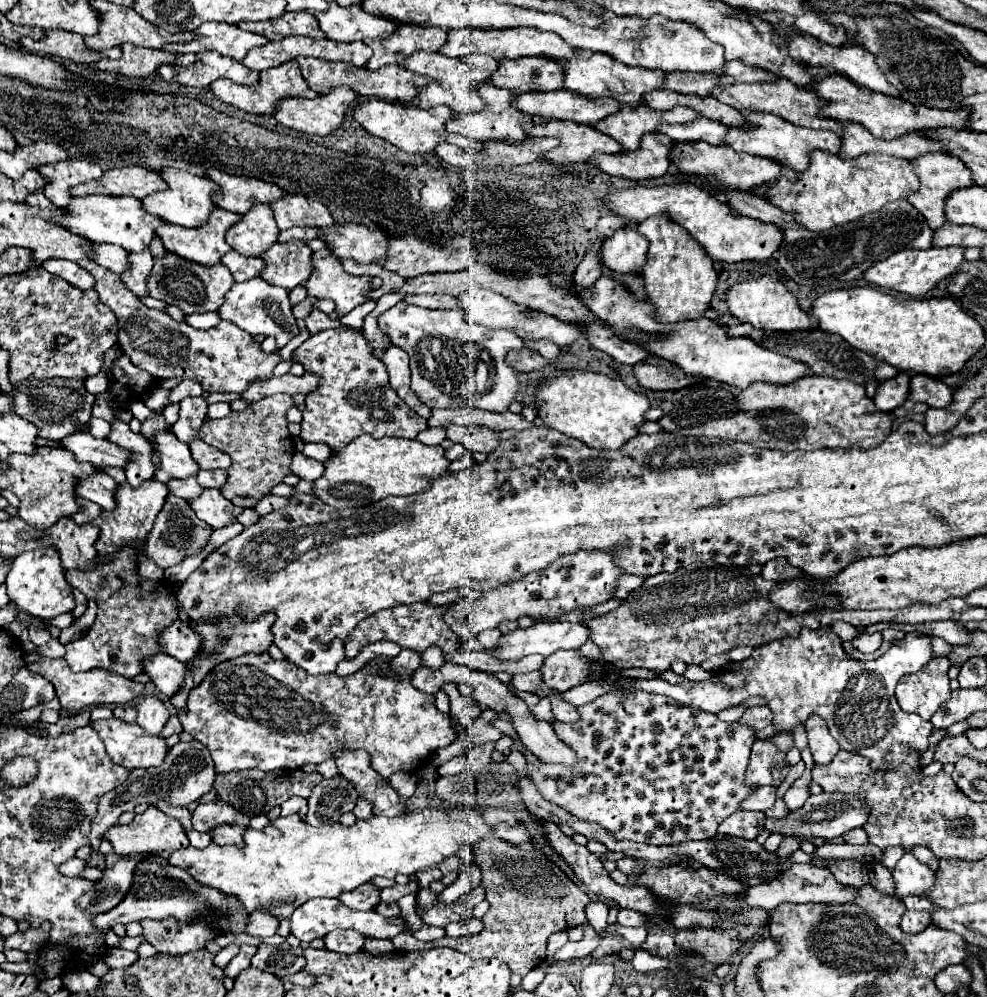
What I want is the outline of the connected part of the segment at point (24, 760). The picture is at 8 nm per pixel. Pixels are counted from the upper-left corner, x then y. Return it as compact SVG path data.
M28 756L15 757L1 768L1 778L5 786L27 786L35 780L38 762Z

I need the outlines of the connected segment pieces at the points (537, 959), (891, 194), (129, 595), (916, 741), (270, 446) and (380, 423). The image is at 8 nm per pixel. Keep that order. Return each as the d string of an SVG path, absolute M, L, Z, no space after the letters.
M495 836L491 838L483 838L483 842L479 842L479 846L473 846L473 858L475 864L481 868L481 886L485 888L487 900L491 902L489 912L483 916L483 930L481 934L475 936L465 936L465 938L441 938L432 942L423 942L417 940L409 932L401 933L392 939L392 943L396 950L404 952L429 950L434 947L449 947L455 950L461 950L465 954L469 954L473 960L475 958L499 958L503 960L511 972L525 976L529 970L537 968L537 964L545 962L545 948L547 948L547 938L553 932L561 932L561 930L569 930L575 926L581 926L587 922L585 918L585 904L589 902L589 896L585 896L585 892L573 884L551 860L547 860L545 856L541 856L539 852L531 850L519 850L517 846L499 840Z
M811 150L811 158L809 158L809 166L803 174L795 176L795 182L791 182L791 178L779 178L779 182L775 182L771 188L767 188L765 198L779 206L781 210L787 210L787 214L793 214L797 222L801 222L807 230L827 230L833 224L841 226L853 220L859 220L861 216L881 210L887 202L895 202L895 200L903 200L909 194L919 190L919 178L911 166L911 162L903 160L903 158L891 158L887 154L863 154L863 158L855 158L855 160L843 160L835 154L827 154L821 150Z
M123 548L117 554L101 556L99 566L91 572L69 570L65 574L73 588L81 590L89 600L97 602L97 618L93 626L79 640L71 642L71 646L65 646L63 658L73 672L103 668L115 674L123 674L125 678L133 678L143 672L143 658L161 652L157 636L165 626L177 620L177 604L173 596L175 588L165 580L151 582L139 576L133 556L133 548Z
M823 628L823 630L803 630L799 638L781 638L777 642L763 644L763 646L755 648L753 654L747 660L729 662L721 668L721 672L715 670L711 680L703 680L703 682L685 680L681 684L669 684L661 678L653 678L653 680L627 678L623 682L617 682L617 686L625 688L625 690L633 688L633 690L645 690L645 692L653 692L653 694L667 694L682 705L693 706L714 714L744 702L749 696L763 696L769 702L769 708L773 712L773 724L777 724L779 730L793 730L793 726L803 724L809 714L819 714L821 718L827 720L831 736L839 742L841 750L861 754L861 756L871 760L871 768L883 770L883 768L887 768L885 754L889 752L893 742L905 742L911 748L915 748L917 752L923 752L929 746L927 740L929 740L929 734L933 730L931 722L923 720L917 714L901 712L901 708L895 700L895 686L897 686L897 682L903 674L911 674L911 672L921 670L931 658L933 658L931 636L911 632L906 633L903 640L895 642L877 660L857 662L857 660L851 660L851 658L845 656L841 638L831 628Z
M273 394L249 404L243 412L231 412L219 420L205 420L199 428L197 434L203 442L231 458L231 466L227 468L227 486L221 488L221 494L235 506L253 508L263 496L271 492L275 484L281 484L281 480L291 472L289 464L295 454L293 440L287 430L287 410L291 406L293 398L289 394Z
M351 328L323 330L311 334L293 354L295 360L303 364L305 372L321 378L315 392L305 396L301 422L303 442L325 442L333 452L339 452L361 434L371 434L373 438L415 438L427 428L425 418L415 414L389 386L387 368L373 356L363 332Z

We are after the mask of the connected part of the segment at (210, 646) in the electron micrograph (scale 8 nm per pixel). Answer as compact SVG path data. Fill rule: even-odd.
M267 612L267 614L263 614L263 618L257 618L255 622L227 622L227 618L223 618L223 622L193 622L189 618L189 626L195 628L197 634L203 638L203 654L199 658L195 658L195 662L185 662L187 678L185 678L179 694L175 694L175 698L169 700L173 704L173 708L177 712L183 712L183 706L187 704L189 690L199 686L201 680L207 676L207 672L211 668L215 668L219 662L239 658L243 654L263 654L263 652L267 652L267 648L273 644L273 634L271 634L271 624L273 622L275 622L275 612Z

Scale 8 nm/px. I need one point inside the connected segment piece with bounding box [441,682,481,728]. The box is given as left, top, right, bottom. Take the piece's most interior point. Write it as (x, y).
(464, 711)

